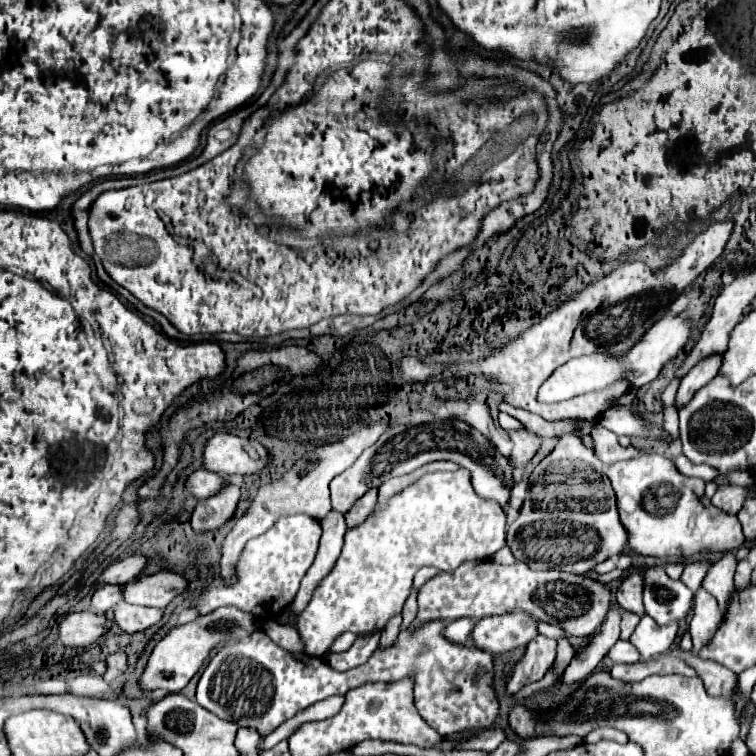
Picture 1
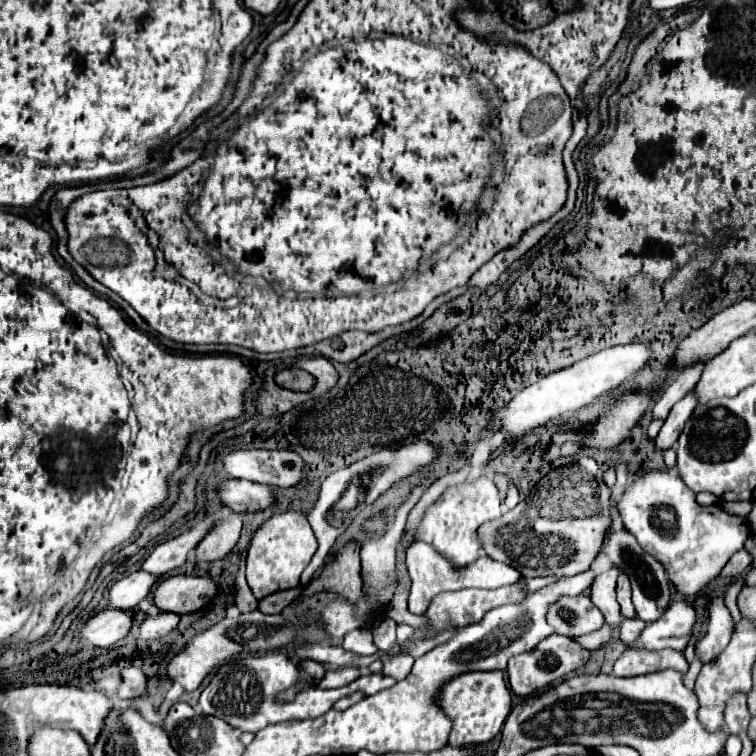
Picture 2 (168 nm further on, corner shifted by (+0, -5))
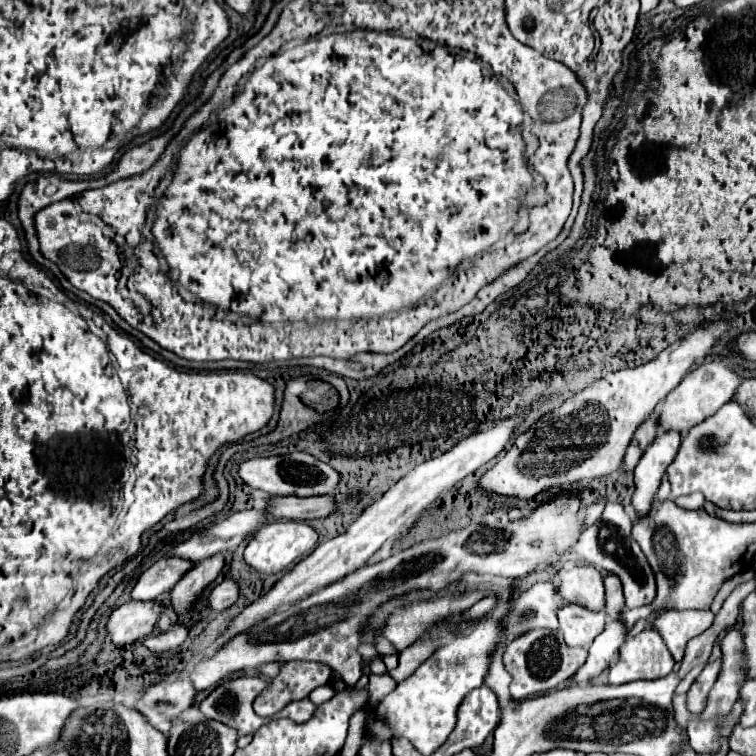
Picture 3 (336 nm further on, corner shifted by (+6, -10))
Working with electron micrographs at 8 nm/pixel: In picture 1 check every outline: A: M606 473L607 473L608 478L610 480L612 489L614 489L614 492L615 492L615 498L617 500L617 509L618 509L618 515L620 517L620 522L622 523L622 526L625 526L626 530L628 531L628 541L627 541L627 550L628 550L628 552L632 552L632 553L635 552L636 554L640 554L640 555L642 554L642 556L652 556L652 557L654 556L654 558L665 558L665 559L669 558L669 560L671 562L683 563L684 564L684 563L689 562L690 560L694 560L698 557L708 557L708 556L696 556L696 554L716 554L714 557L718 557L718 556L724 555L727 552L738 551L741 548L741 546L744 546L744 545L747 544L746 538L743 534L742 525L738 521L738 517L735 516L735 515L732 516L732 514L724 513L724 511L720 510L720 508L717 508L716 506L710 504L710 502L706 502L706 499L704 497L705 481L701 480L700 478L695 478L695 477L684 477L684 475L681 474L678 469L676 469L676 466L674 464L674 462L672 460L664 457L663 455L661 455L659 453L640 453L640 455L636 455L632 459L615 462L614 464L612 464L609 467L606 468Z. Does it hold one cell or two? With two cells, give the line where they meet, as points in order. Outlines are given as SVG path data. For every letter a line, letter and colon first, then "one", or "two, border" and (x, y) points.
A: one

